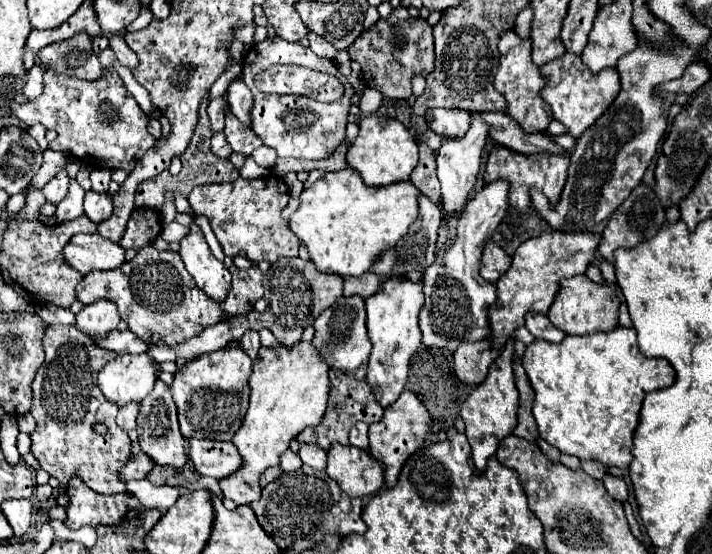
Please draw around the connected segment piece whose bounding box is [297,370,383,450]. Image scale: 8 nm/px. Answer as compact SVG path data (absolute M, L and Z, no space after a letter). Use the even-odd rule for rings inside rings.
M331 370L329 378L331 378L331 392L329 392L327 412L325 412L323 420L319 422L319 426L307 428L297 436L301 444L303 442L313 442L313 444L319 444L325 450L329 450L331 444L335 444L335 442L349 444L349 430L359 420L363 420L365 424L373 424L373 422L379 422L383 418L383 408L375 402L373 390L369 388L369 384L365 380L357 380L353 376L347 376L341 370Z

